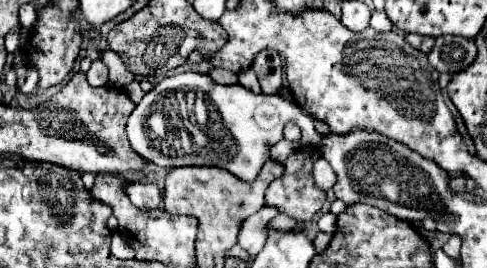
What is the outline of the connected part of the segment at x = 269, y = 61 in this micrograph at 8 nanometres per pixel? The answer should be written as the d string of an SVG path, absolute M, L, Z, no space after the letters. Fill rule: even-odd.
M261 51L255 55L251 69L255 71L265 95L273 95L283 87L283 63L275 51Z

